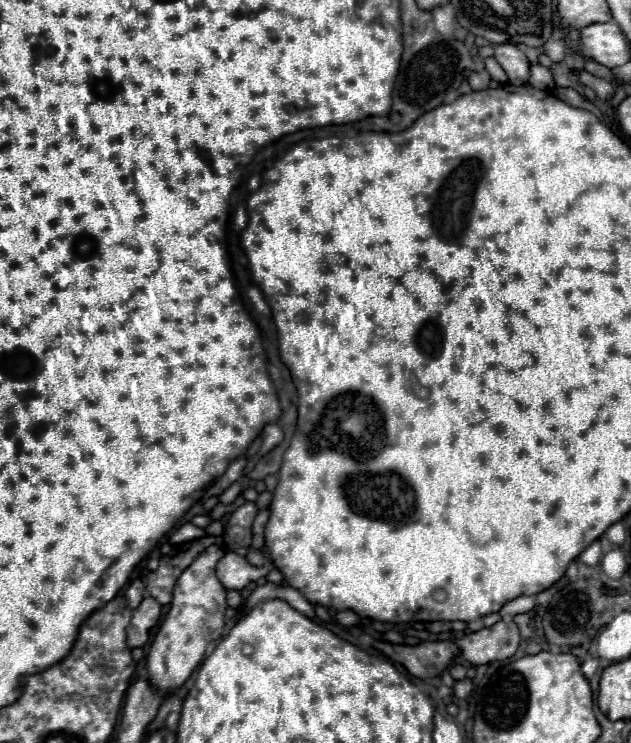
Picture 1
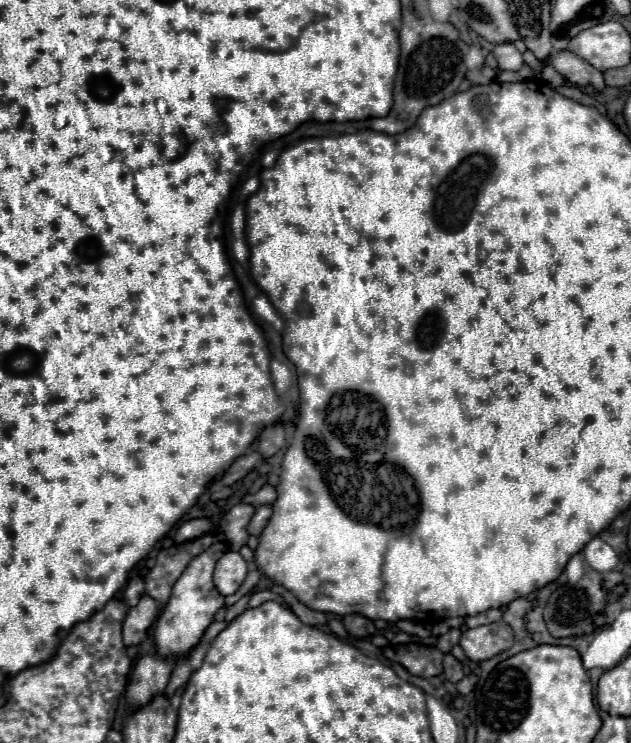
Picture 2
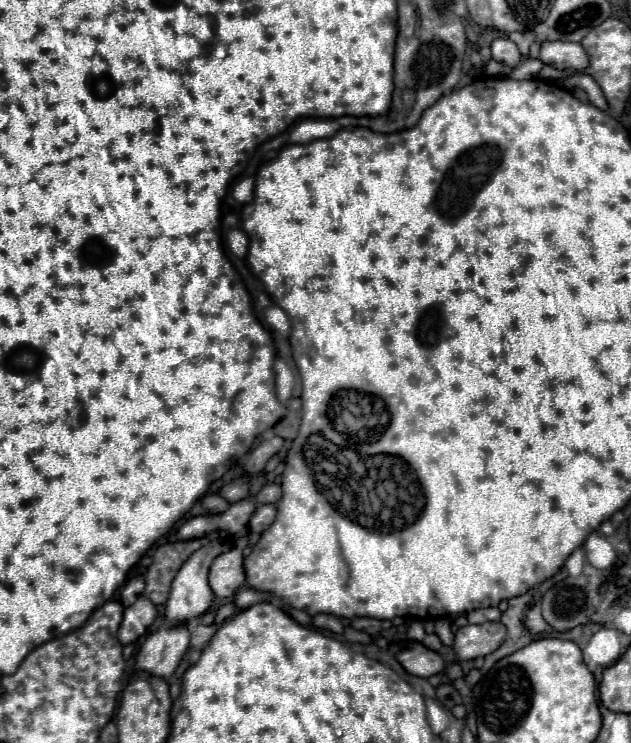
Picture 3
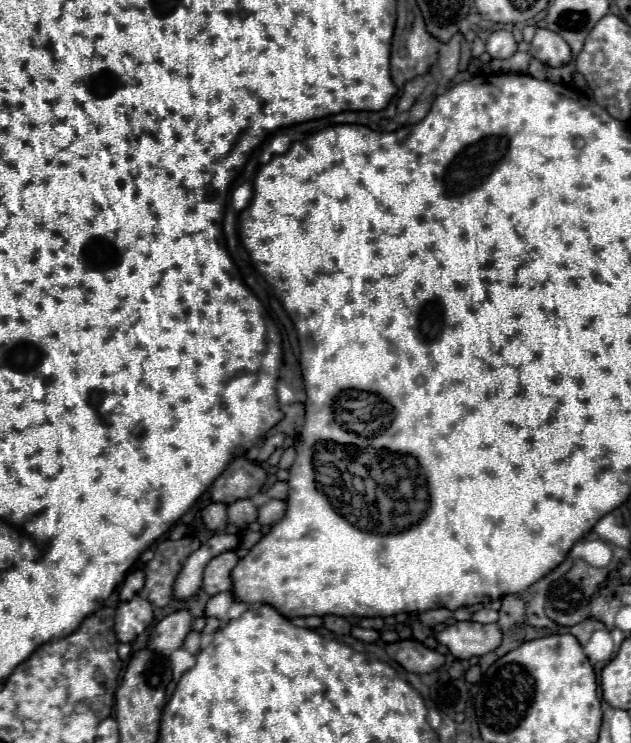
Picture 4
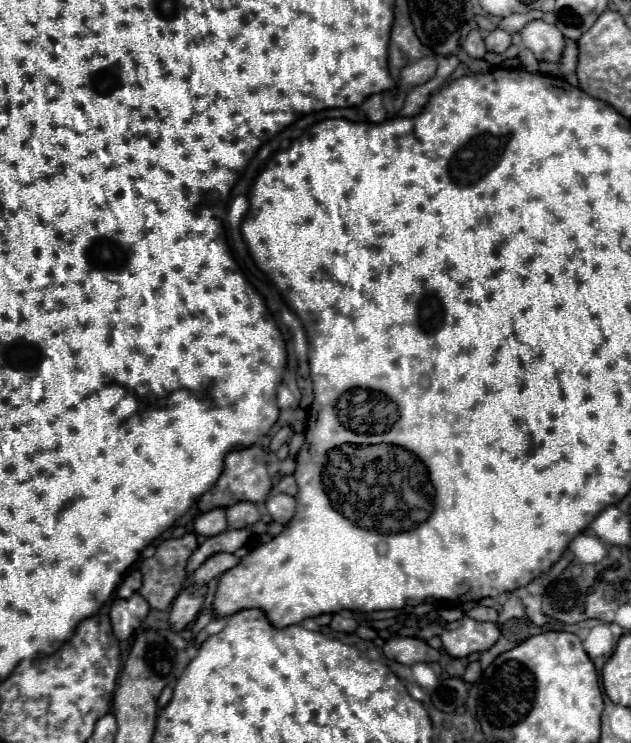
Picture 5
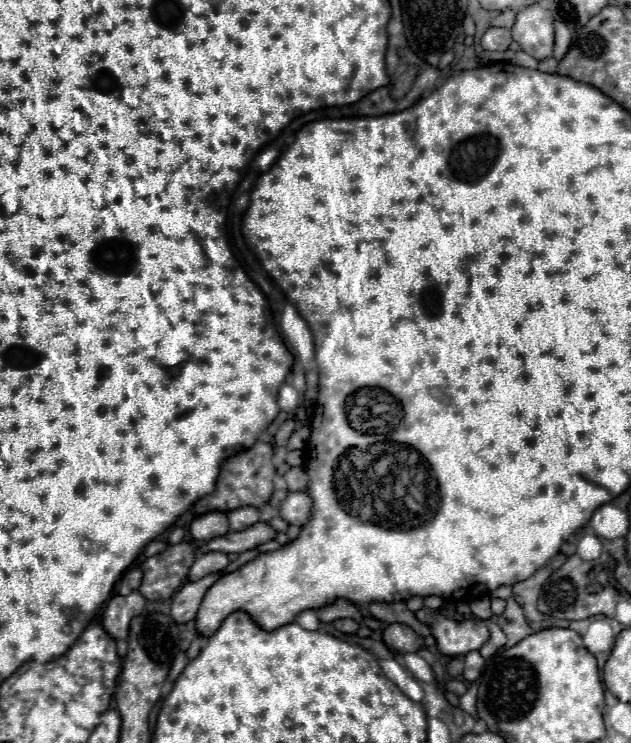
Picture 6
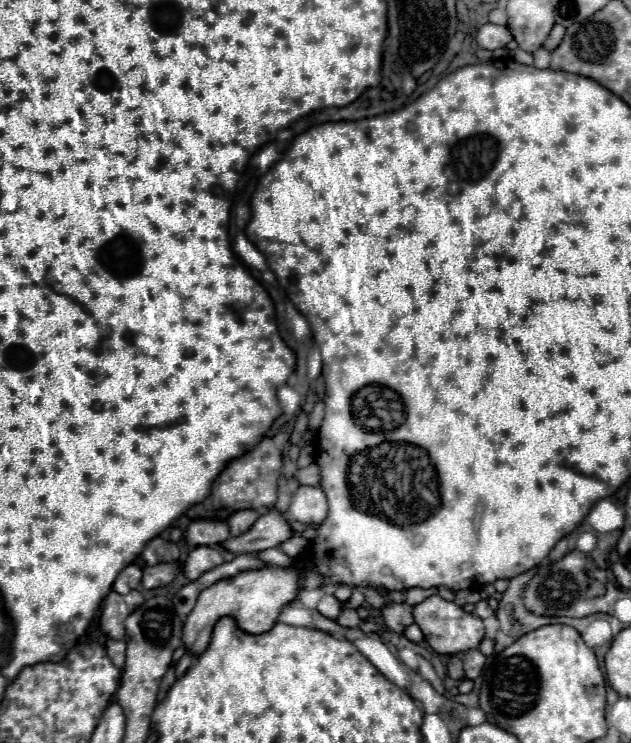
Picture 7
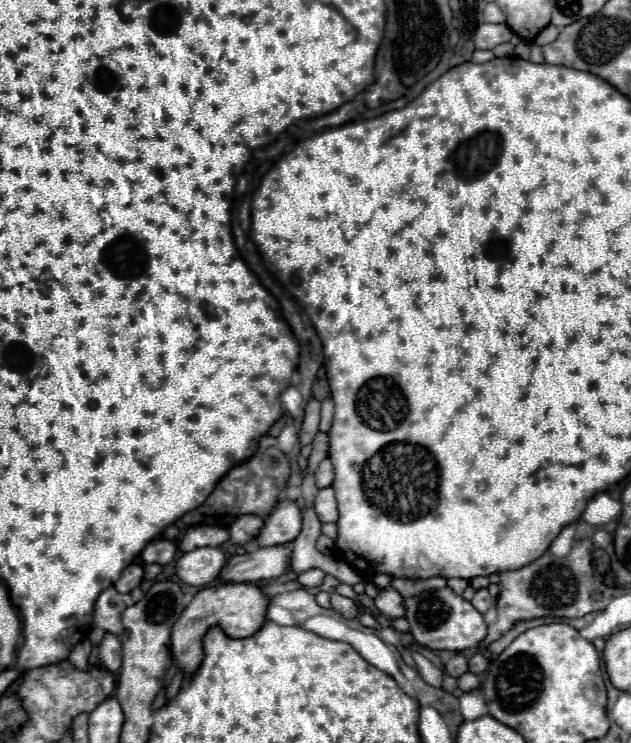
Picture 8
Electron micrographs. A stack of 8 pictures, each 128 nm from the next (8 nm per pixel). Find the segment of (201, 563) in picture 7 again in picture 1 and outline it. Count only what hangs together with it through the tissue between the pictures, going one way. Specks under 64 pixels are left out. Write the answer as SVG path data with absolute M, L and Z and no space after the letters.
M226 552L216 566L216 576L218 576L220 584L224 584L226 590L242 592L250 582L264 578L270 568L272 568L270 564L256 568L256 566L248 564L248 560L244 556L238 556L236 552Z

